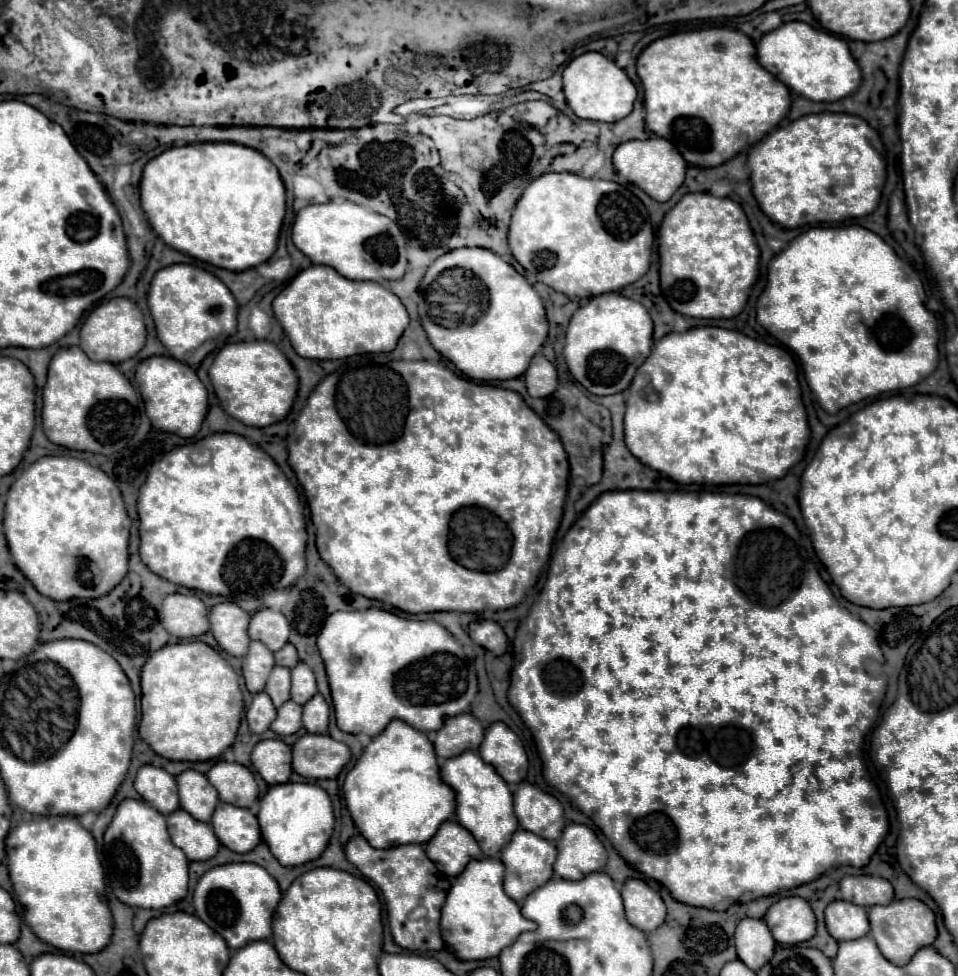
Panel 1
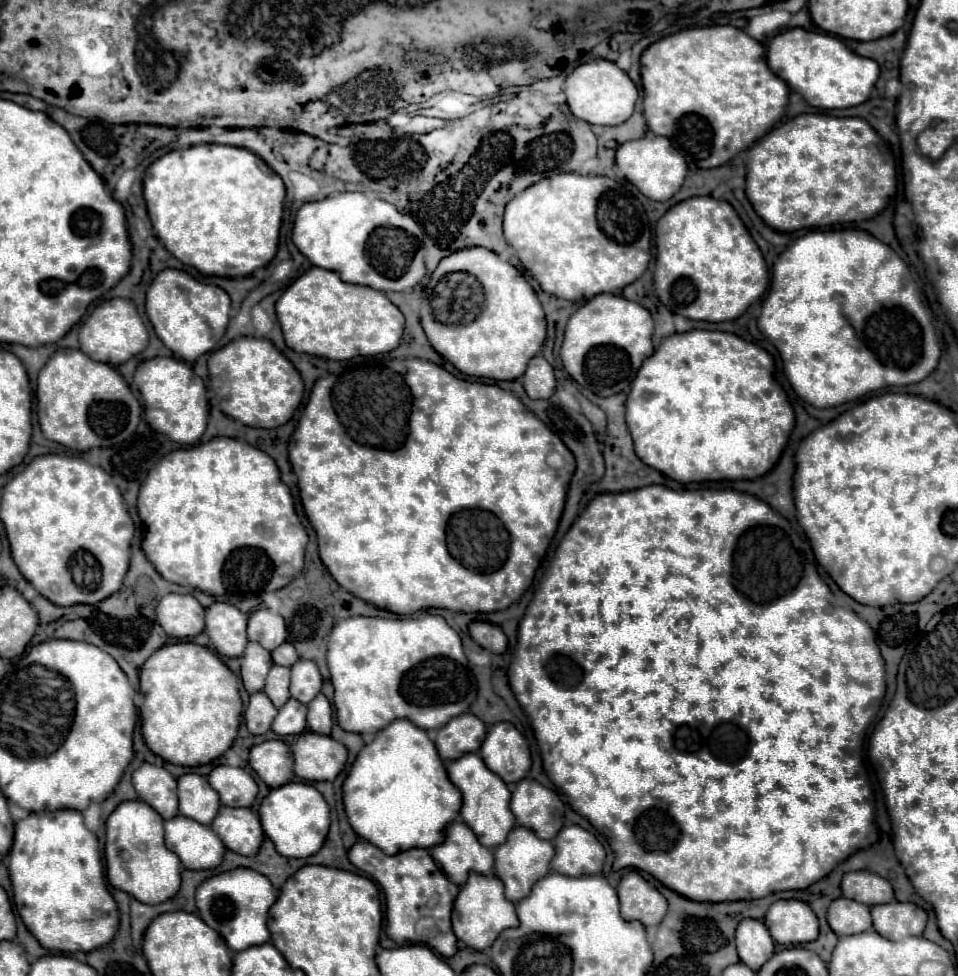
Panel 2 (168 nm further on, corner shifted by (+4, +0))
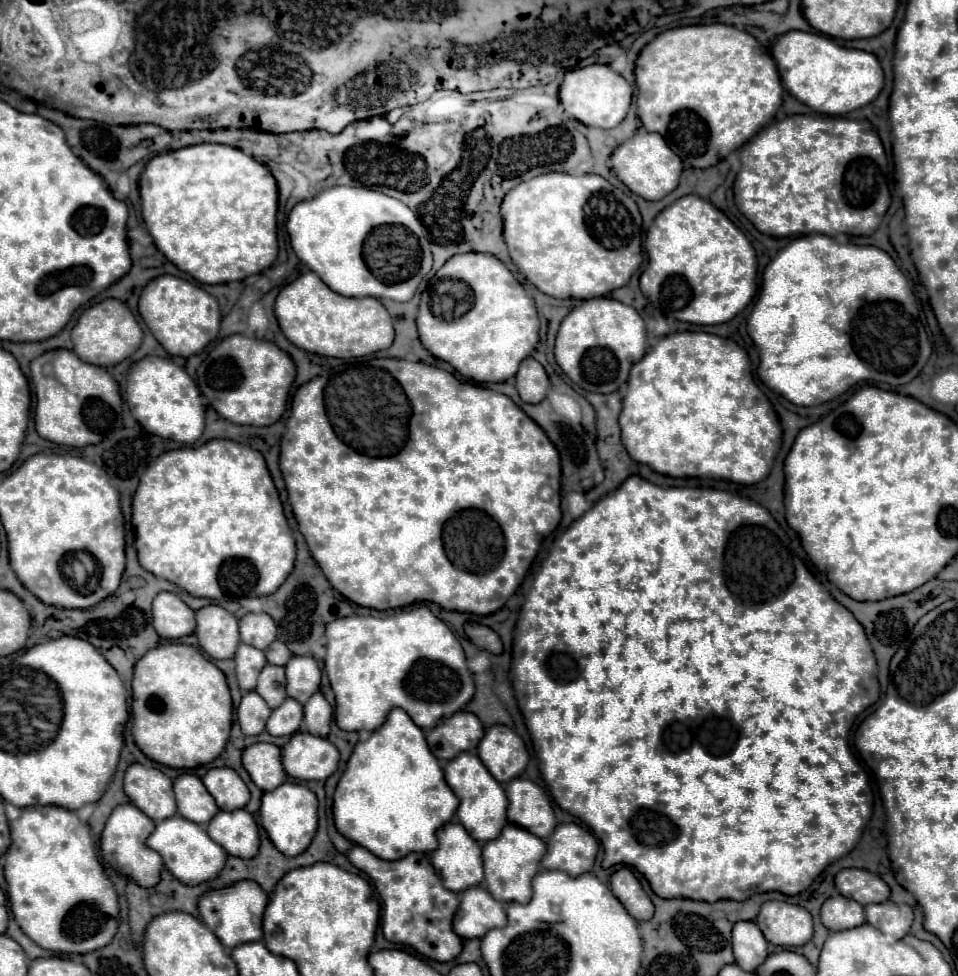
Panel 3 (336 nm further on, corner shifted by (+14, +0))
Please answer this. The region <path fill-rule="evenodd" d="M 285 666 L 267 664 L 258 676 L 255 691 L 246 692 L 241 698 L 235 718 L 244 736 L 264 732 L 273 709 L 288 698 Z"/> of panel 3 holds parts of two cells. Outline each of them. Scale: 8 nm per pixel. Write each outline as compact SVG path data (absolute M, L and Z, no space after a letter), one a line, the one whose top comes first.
M267 664L258 676L255 691L273 710L289 697L286 684L285 666Z
M256 691L246 692L241 698L235 718L244 736L256 736L264 732L266 722L270 718L272 708L268 707L264 699Z

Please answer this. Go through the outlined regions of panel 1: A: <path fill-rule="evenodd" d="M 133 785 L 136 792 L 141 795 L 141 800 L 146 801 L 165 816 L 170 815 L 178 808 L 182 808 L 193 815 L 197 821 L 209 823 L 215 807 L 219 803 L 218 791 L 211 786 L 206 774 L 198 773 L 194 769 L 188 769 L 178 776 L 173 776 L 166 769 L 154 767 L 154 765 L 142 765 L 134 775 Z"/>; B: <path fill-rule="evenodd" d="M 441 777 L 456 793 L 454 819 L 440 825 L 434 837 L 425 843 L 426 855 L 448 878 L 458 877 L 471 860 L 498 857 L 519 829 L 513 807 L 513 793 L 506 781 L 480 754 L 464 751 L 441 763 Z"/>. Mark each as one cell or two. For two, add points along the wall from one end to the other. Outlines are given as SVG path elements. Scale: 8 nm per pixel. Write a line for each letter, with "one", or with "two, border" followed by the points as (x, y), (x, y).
A: two, border (175, 776), (177, 792), (179, 807)
B: two, border (454, 819), (469, 832), (485, 857)

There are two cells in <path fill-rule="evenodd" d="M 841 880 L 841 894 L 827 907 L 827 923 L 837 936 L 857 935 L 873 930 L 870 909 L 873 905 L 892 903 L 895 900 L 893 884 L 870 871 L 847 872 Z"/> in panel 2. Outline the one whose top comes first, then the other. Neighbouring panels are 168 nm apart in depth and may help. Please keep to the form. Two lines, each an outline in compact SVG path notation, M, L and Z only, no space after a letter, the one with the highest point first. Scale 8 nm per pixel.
M870 871L847 872L841 880L841 896L852 901L873 905L892 903L895 900L893 884Z
M838 896L827 907L827 923L837 936L857 935L873 930L870 907Z

